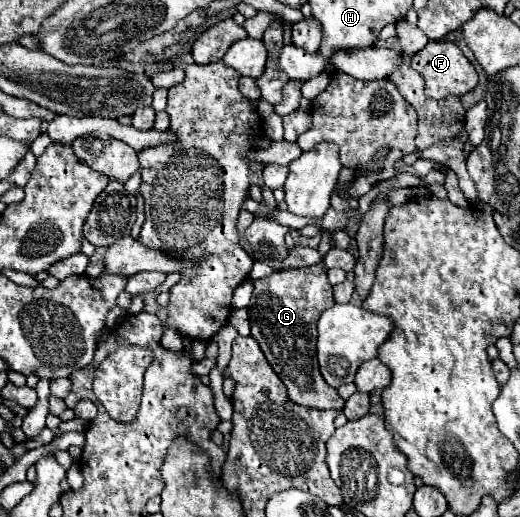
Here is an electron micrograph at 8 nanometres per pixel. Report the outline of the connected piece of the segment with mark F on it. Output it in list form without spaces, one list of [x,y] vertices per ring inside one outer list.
[[[428,41],[428,45],[414,53],[410,59],[412,69],[416,69],[424,77],[424,91],[430,95],[430,99],[446,99],[450,95],[462,97],[464,93],[472,91],[478,83],[478,73],[472,67],[472,63],[464,57],[464,53],[458,49],[458,45],[448,43],[448,41]]]

